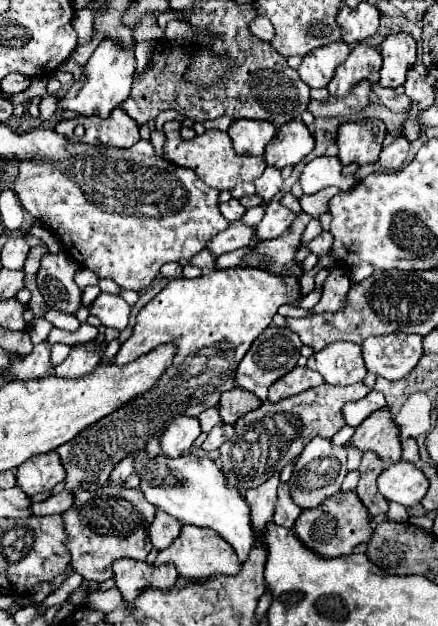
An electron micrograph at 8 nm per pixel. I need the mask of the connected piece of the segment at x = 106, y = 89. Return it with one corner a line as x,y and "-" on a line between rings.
106,39
98,45
98,49
92,53
88,63
84,65
82,79
74,83
74,89
66,93
66,97
60,99
62,109
74,109
80,115
98,115
108,117
114,107
122,105
126,97
130,95
130,85
134,81
136,73
136,57
134,57
134,43
124,47
118,45
112,39

